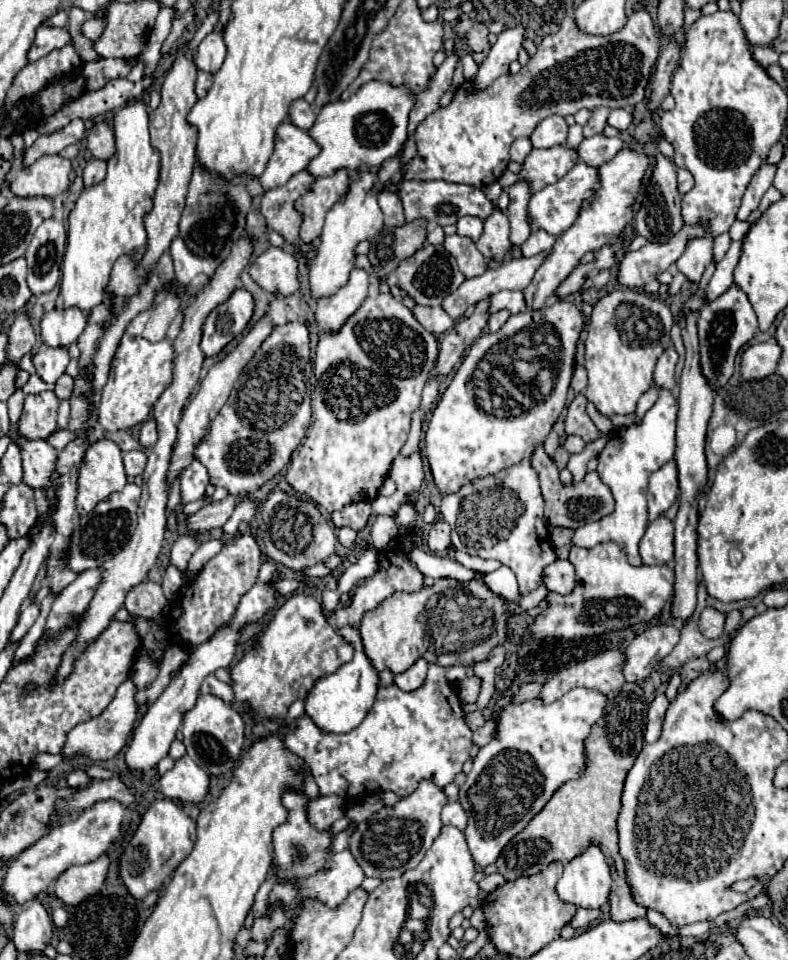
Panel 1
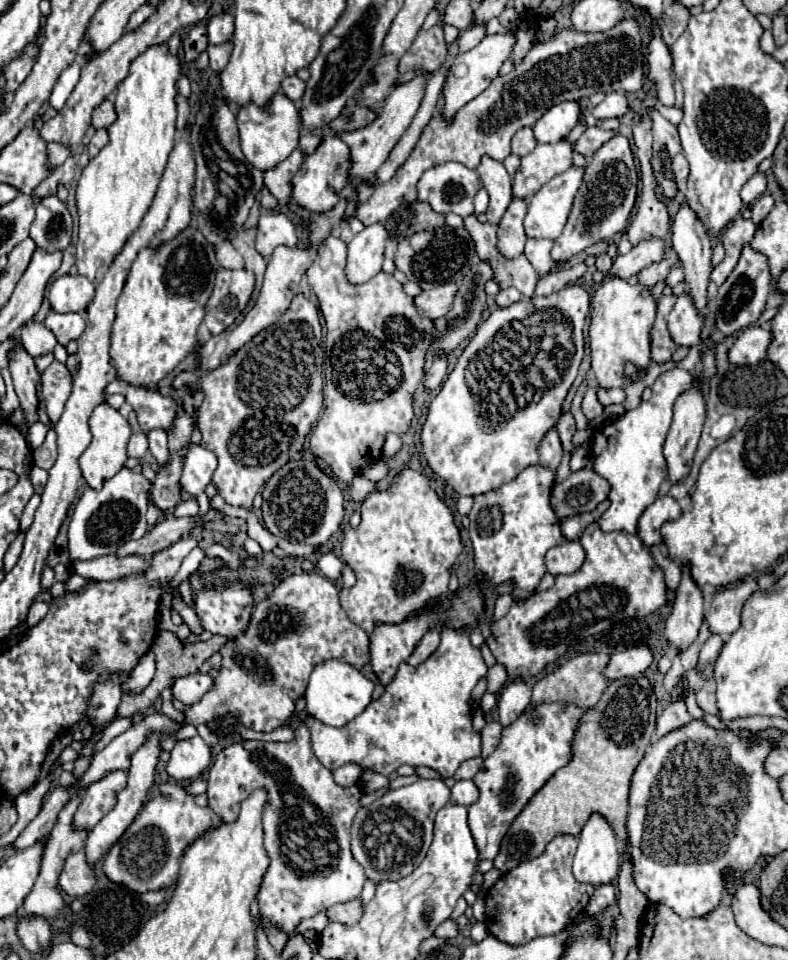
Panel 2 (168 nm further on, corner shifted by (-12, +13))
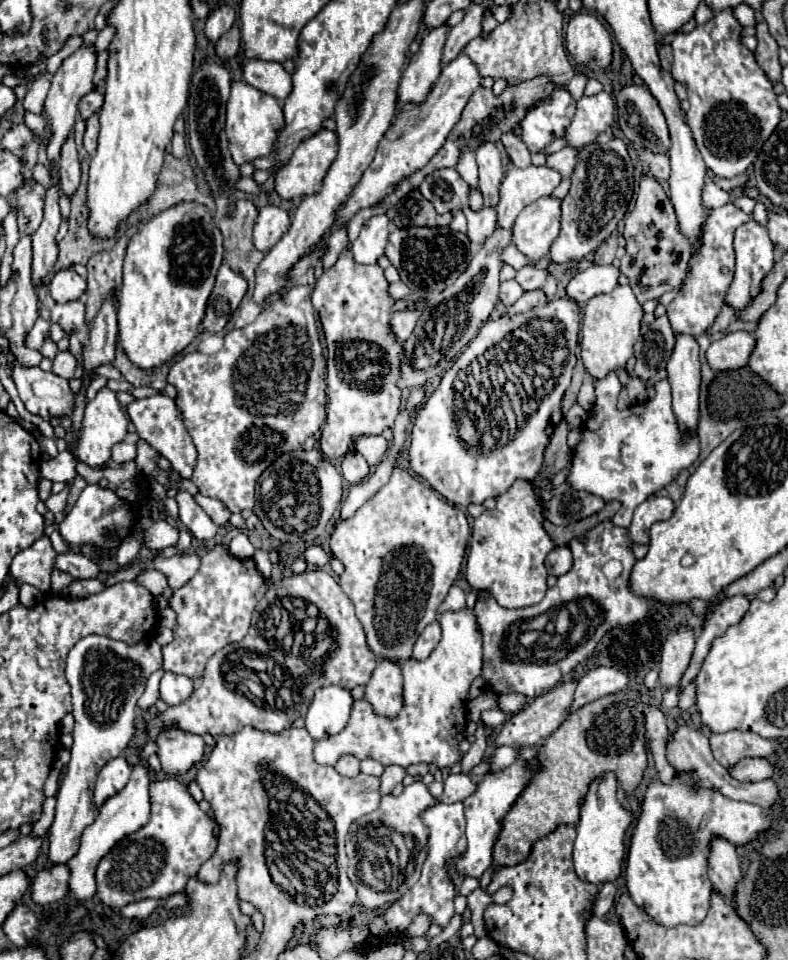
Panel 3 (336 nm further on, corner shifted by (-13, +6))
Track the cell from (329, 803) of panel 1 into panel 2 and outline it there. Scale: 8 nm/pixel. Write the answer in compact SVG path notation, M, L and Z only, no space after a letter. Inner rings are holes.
M349 763L349 765L341 767L341 769L337 769L333 775L335 775L337 785L341 785L341 787L349 787L349 785L355 785L355 783L359 781L359 775L361 775L361 773L363 773L361 767Z

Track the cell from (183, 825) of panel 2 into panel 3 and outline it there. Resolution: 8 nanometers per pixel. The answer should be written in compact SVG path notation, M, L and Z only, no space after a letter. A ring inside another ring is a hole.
M176 778L152 782L150 804L150 822L116 842L96 868L96 896L108 906L120 908L144 898L166 900L168 896L182 892L186 882L196 876L200 864L216 850L218 840L212 836L214 820L200 810L198 802L188 794L182 782Z

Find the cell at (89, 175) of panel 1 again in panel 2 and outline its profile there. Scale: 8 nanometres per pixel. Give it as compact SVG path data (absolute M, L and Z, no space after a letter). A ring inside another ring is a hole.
M97 129L97 133L93 135L93 139L91 139L89 145L87 145L89 155L95 157L107 143L109 143L109 135L107 135L107 131L105 131L105 129Z

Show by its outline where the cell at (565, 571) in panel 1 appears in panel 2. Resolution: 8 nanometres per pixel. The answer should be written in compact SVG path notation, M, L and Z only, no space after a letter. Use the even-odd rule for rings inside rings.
M565 541L545 555L547 561L547 573L551 575L569 575L575 573L585 563L585 549L577 541Z

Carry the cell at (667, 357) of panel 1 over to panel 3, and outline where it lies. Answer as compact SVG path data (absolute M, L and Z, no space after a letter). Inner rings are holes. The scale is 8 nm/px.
M732 202L724 204L722 208L706 212L706 220L702 224L700 248L696 248L692 252L688 272L684 276L680 292L668 304L668 318L670 318L674 332L690 334L690 336L698 338L702 332L706 332L714 324L714 320L724 304L724 296L728 292L730 280L734 276L734 248L732 248L734 230L748 220L750 220L750 216L744 214L740 208L736 208ZM722 268L726 268L728 274L722 274Z

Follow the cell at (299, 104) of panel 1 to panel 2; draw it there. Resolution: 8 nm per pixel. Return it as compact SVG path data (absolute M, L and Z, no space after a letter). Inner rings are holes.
M287 77L283 83L283 93L293 101L293 103L299 103L301 101L301 93L305 93L305 83L299 79L299 77Z

